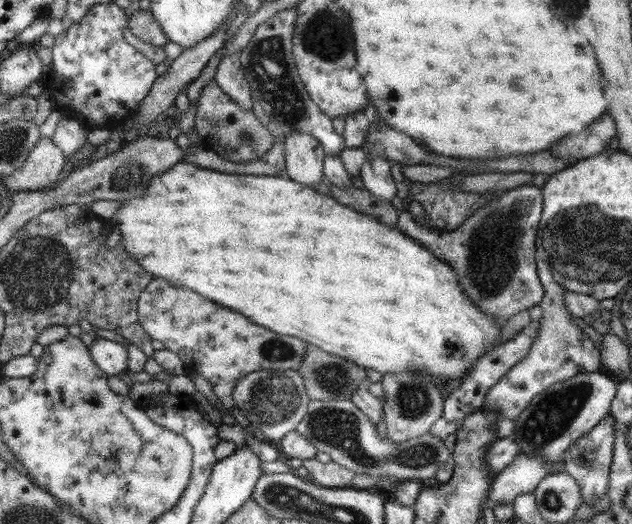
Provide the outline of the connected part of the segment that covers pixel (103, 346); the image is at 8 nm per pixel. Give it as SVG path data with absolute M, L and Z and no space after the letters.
M96 337L90 344L90 359L98 366L107 376L118 375L126 371L126 348L107 340Z

